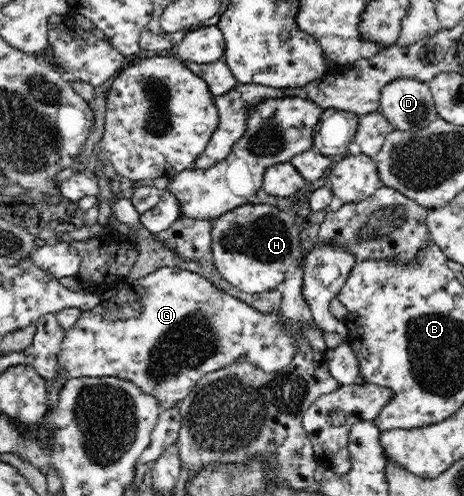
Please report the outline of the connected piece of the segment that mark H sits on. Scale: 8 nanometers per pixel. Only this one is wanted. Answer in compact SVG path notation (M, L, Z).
M247 202L213 220L211 262L229 284L243 292L257 294L273 290L285 280L302 254L299 229L289 213L268 203Z

